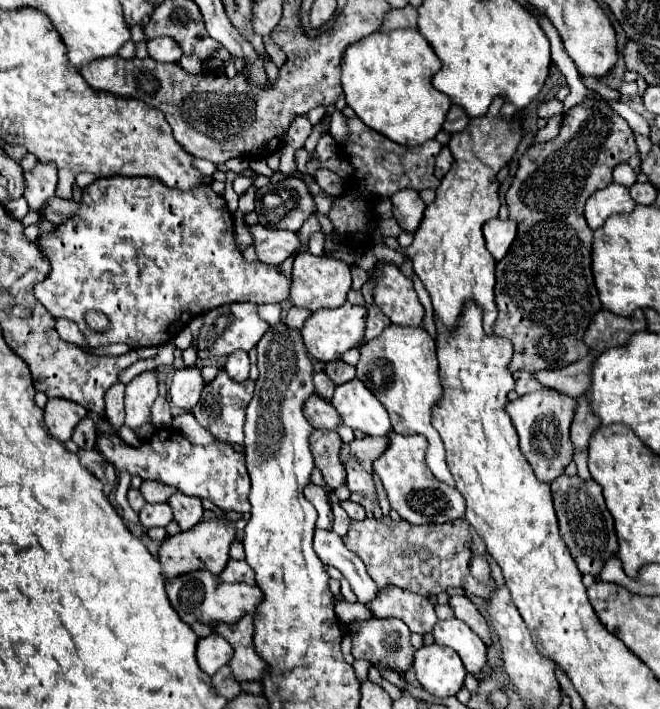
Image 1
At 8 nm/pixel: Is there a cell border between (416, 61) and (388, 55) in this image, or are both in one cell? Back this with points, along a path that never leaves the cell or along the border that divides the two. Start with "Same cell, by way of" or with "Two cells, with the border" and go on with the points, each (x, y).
Same cell, by way of (402, 53)

